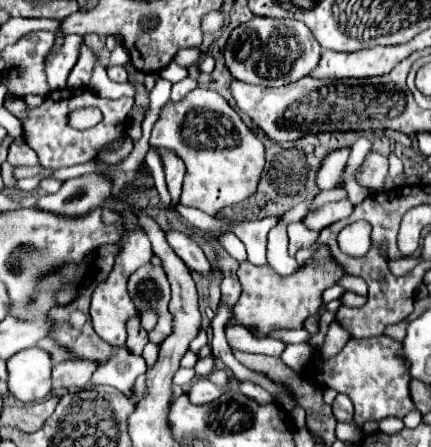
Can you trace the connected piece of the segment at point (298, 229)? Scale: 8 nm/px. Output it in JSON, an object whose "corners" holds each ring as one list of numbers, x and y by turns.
{"corners":[[291,223,289,225,289,253,295,255,299,249,303,247,311,247,317,239,315,239,315,231,307,229,305,223]]}

